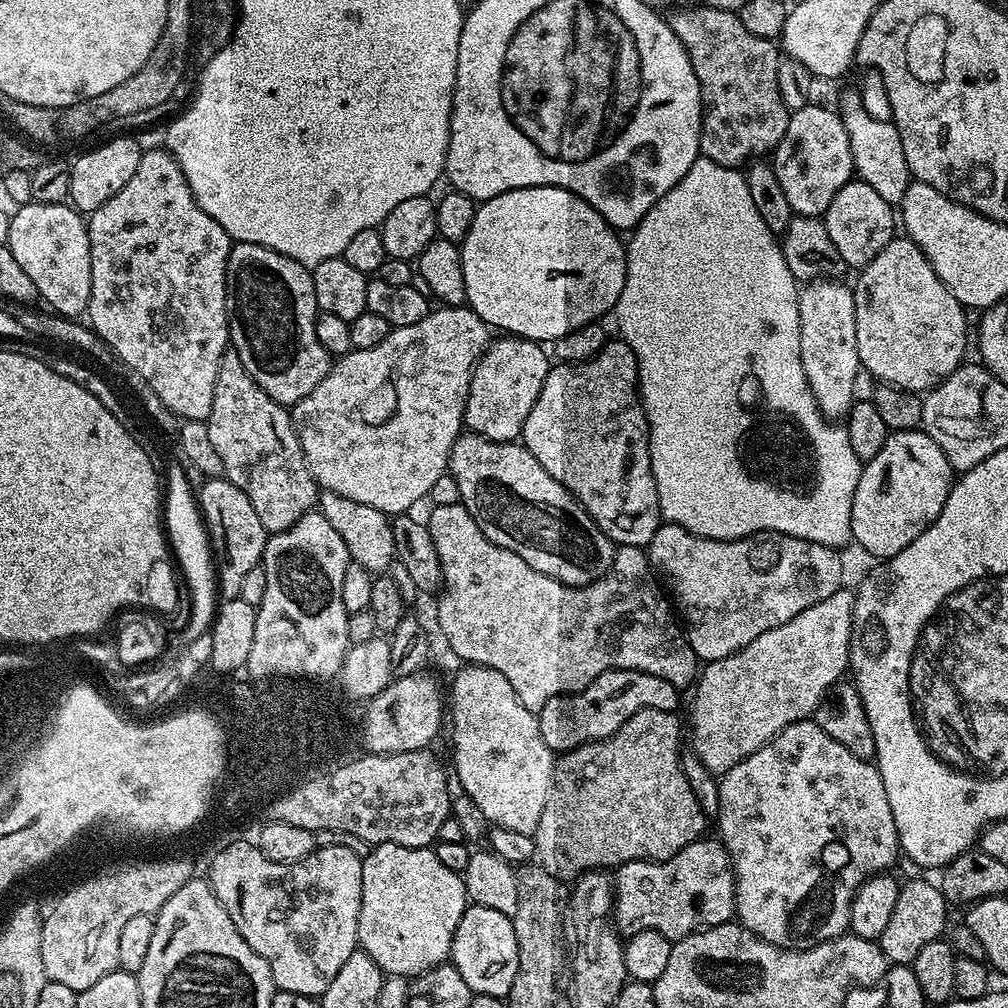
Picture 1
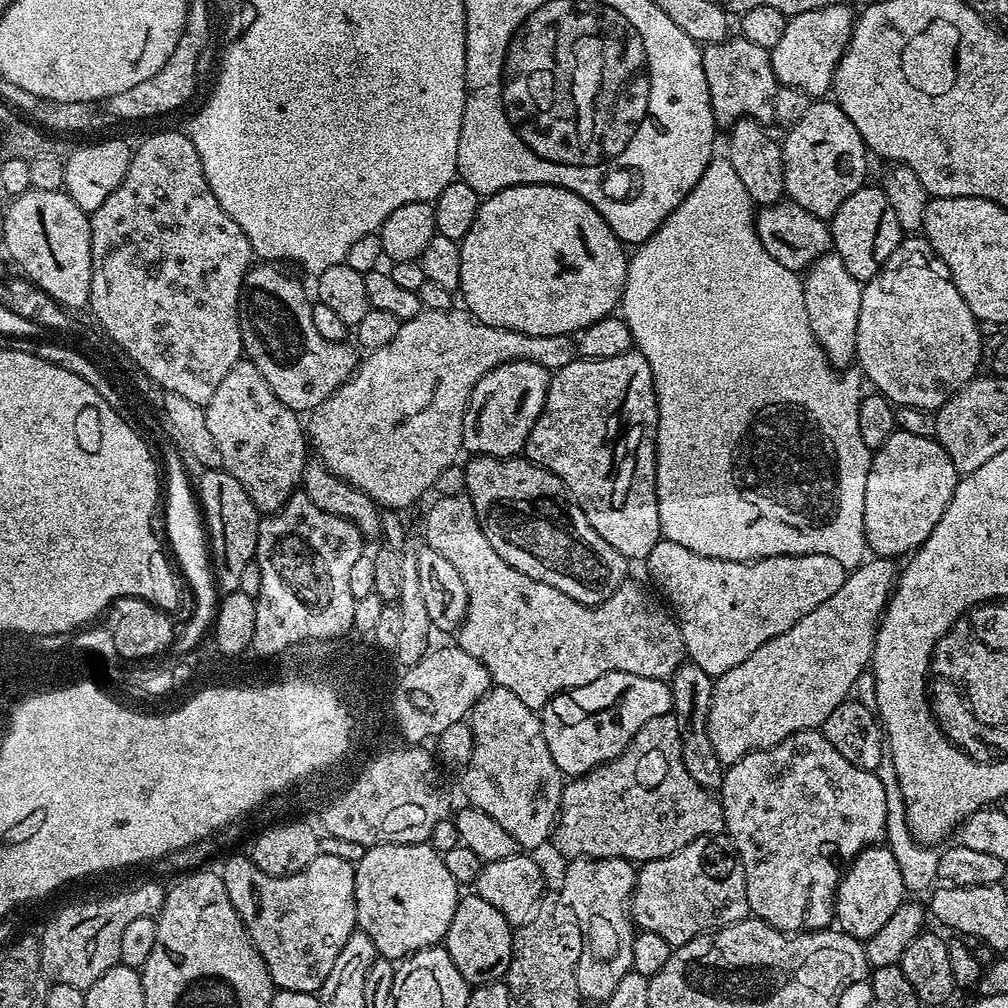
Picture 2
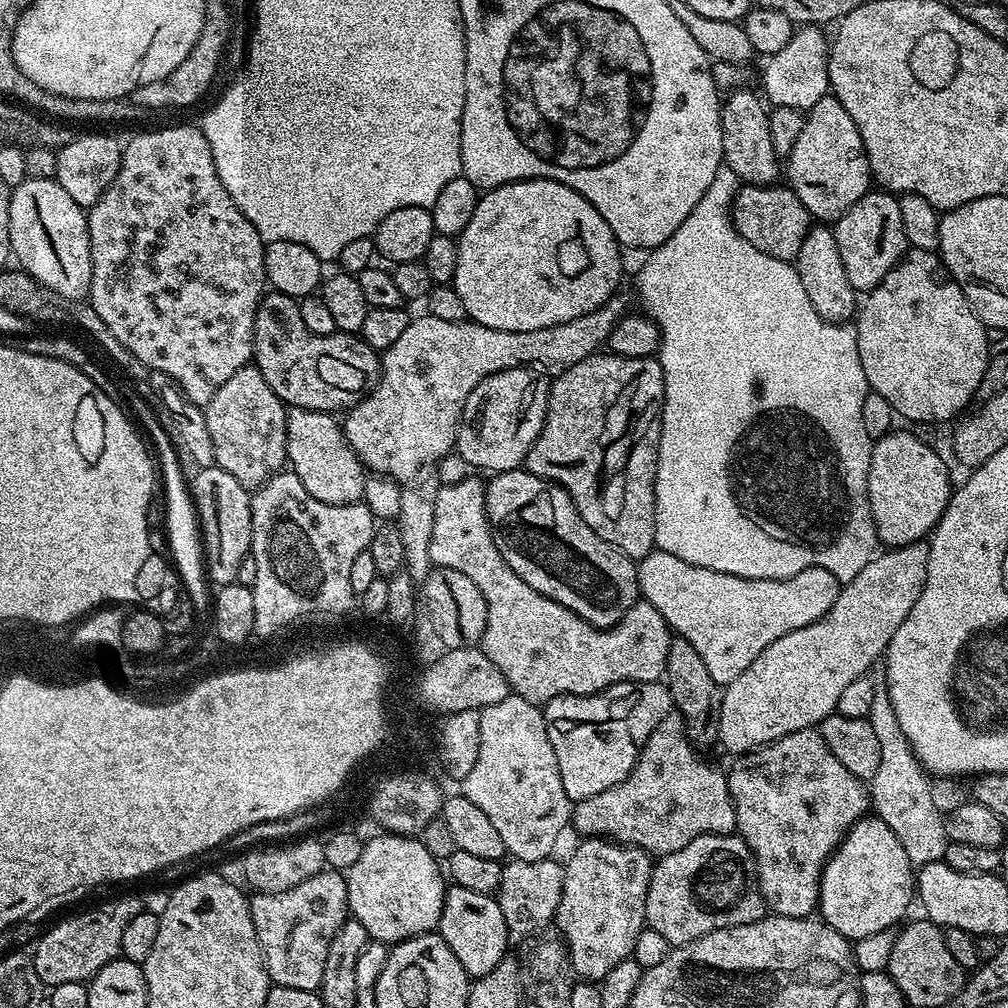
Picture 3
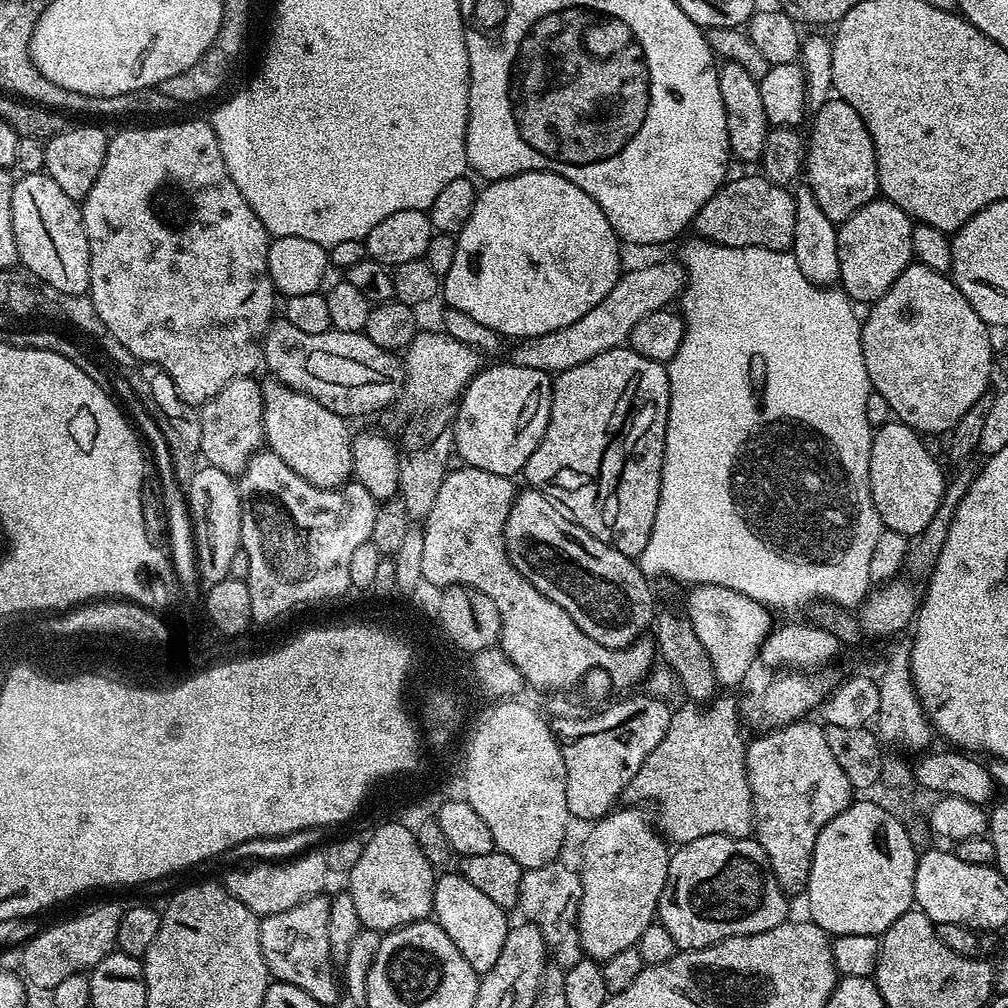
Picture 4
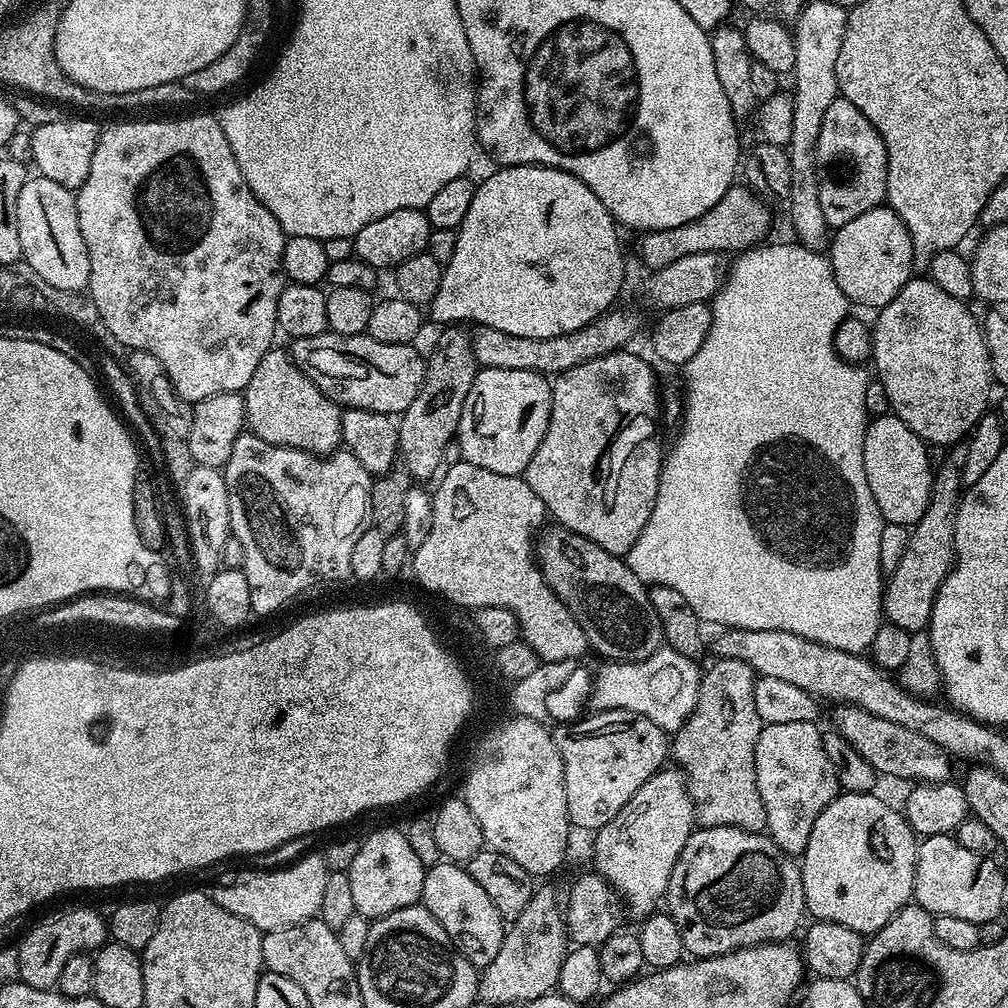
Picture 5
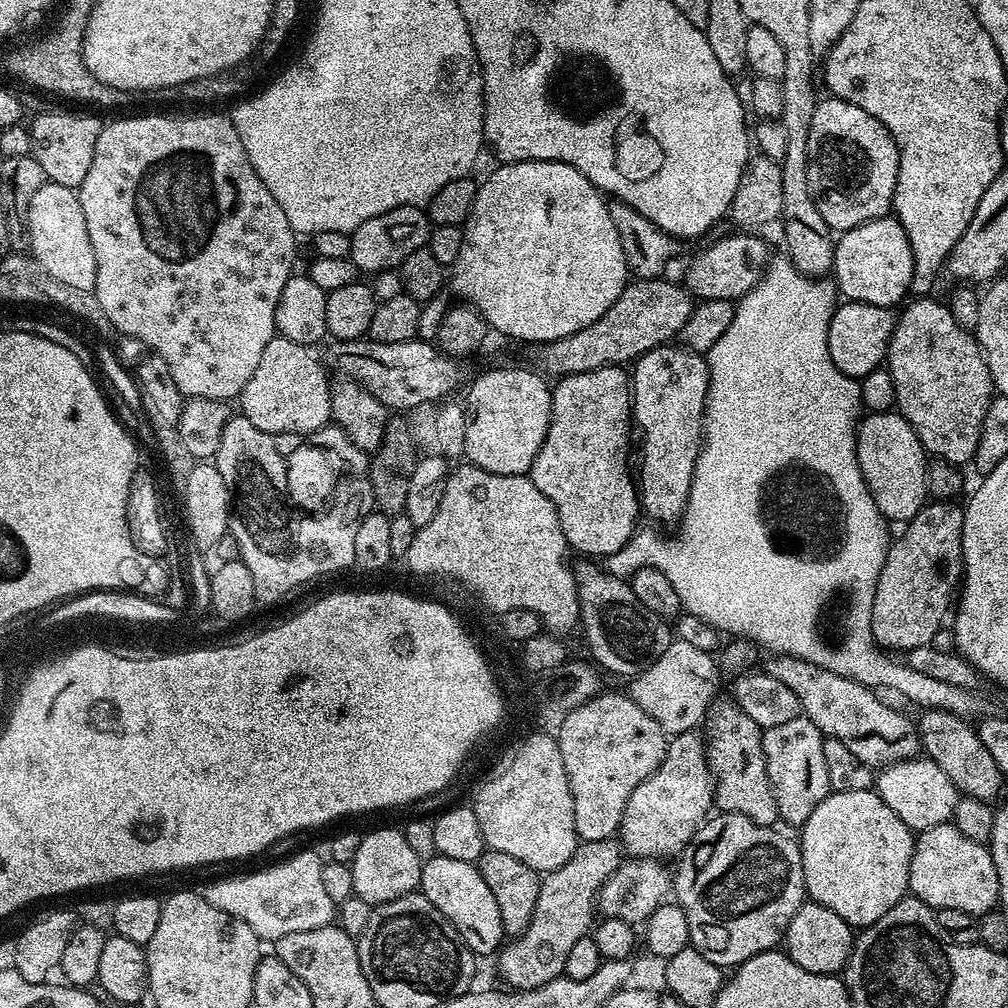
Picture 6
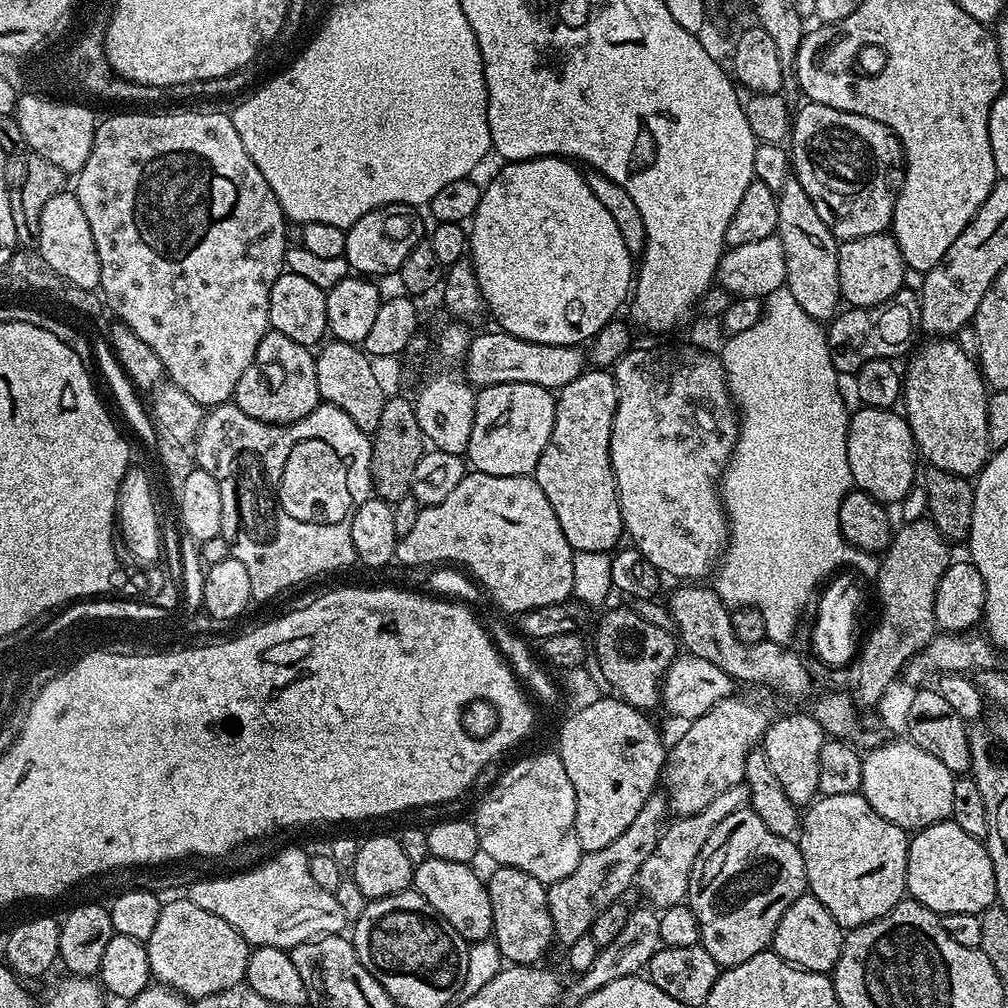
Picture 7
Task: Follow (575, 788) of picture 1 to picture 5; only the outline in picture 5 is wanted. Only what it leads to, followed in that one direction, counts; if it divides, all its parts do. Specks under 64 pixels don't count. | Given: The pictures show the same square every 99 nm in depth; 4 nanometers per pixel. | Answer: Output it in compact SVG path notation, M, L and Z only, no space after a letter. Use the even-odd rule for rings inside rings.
M738 658L713 659L701 675L697 692L697 706L687 721L674 733L670 756L684 773L686 787L692 793L696 819L703 827L730 826L747 832L763 833L767 829L766 806L758 794L758 778L754 770L754 746L762 723L754 704L754 690L758 675L746 662Z

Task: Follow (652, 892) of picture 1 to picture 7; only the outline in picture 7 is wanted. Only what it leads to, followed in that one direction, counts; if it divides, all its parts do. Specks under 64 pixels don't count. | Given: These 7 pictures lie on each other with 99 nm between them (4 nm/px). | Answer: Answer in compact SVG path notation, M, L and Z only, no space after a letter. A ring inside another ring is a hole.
M751 806L734 810L730 818L714 826L714 834L706 838L706 846L698 854L688 887L688 903L698 918L700 927L699 946L709 952L710 958L719 966L731 966L754 958L771 945L772 935L786 910L802 895L805 895L806 870L802 862L800 845L795 839L774 834L758 818Z

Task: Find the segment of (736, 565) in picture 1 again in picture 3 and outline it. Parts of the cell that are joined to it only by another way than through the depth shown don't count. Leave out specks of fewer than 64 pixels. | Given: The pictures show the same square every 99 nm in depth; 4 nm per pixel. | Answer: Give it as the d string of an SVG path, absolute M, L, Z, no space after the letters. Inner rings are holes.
M659 550L643 556L636 573L641 597L666 618L668 627L679 639L698 650L706 670L710 670L710 678L721 686L734 682L782 634L818 622L838 602L842 587L842 581L825 568L807 568L785 580L738 578L682 562L682 558Z

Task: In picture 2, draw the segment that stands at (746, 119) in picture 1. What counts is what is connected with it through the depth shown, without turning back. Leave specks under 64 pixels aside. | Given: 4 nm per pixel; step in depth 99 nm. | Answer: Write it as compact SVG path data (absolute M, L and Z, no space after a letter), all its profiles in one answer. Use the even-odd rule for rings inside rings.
M729 38L717 44L707 45L703 49L703 53L702 66L706 70L706 86L710 90L712 113L717 125L731 126L744 117L759 122L767 122L766 120L771 121L773 119L772 107L774 106L778 81L774 74L772 53L769 49L754 46L754 42L743 38Z

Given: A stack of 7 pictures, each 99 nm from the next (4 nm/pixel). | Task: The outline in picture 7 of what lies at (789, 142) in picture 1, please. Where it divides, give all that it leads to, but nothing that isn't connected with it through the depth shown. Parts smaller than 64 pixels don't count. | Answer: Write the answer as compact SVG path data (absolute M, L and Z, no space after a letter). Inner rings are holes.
M804 102L801 103L801 105L802 106L800 109L798 107L795 109L794 119L792 121L792 130L790 133L790 159L792 162L792 172L794 173L794 177L796 177L798 182L802 184L803 189L806 190L806 194L810 196L810 200L814 204L814 208L817 210L819 217L822 218L823 222L825 222L826 226L830 228L830 230L836 236L836 239L840 242L884 232L885 229L887 229L892 223L892 207L896 205L896 194L898 189L900 189L904 184L904 147L900 144L899 140L896 139L895 132L891 132L886 126L882 126L882 122L874 122L874 118L866 118L862 114L854 114L853 112L847 112L846 110L834 110L830 106L822 106L821 104L815 102Z

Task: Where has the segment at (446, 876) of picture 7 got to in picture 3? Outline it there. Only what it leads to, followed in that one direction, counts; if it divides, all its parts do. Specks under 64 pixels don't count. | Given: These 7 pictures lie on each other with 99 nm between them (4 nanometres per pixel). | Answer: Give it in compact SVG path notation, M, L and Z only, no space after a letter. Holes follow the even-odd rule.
M452 884L445 891L438 934L446 942L446 946L454 950L454 958L462 962L472 978L490 974L490 970L494 970L494 966L498 966L498 962L502 962L510 952L510 933L506 918L502 918L502 906L498 906L495 895L478 894L474 890L466 890L466 886Z

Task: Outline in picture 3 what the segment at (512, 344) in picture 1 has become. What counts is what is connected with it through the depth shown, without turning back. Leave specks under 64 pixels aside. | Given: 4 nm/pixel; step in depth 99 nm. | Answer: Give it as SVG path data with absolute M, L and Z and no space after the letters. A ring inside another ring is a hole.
M535 366L502 370L482 378L482 382L474 386L470 398L466 398L454 445L454 450L466 460L469 469L495 474L519 468L527 461L528 451L544 425L549 387L549 377Z

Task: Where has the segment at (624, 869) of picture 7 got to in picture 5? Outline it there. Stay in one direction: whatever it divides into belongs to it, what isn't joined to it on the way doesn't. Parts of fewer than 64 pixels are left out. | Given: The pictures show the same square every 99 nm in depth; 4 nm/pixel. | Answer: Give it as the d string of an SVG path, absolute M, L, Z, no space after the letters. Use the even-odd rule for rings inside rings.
M537 887L530 902L526 902L526 910L507 925L494 962L479 973L479 999L488 1004L514 1006L518 1002L530 1002L530 998L542 998L556 988L558 970L562 970L568 951L570 937L562 896L552 888Z

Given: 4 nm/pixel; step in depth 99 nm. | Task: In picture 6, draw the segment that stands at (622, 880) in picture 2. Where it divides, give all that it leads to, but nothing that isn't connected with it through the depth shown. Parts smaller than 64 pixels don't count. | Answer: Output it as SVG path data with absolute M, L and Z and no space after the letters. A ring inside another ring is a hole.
M699 731L673 735L664 751L662 763L656 767L654 774L639 784L626 802L618 833L621 849L632 858L679 857L713 811L714 768L712 772L711 767L713 765L706 755L706 740Z

